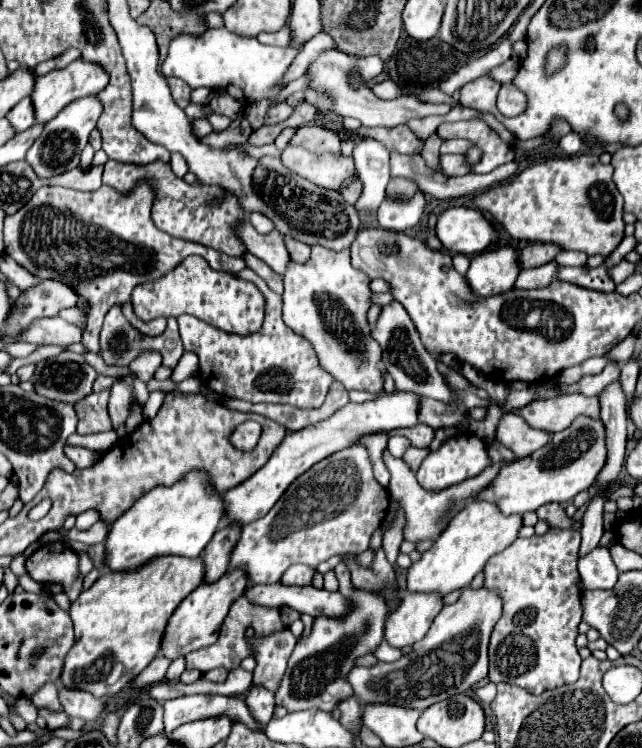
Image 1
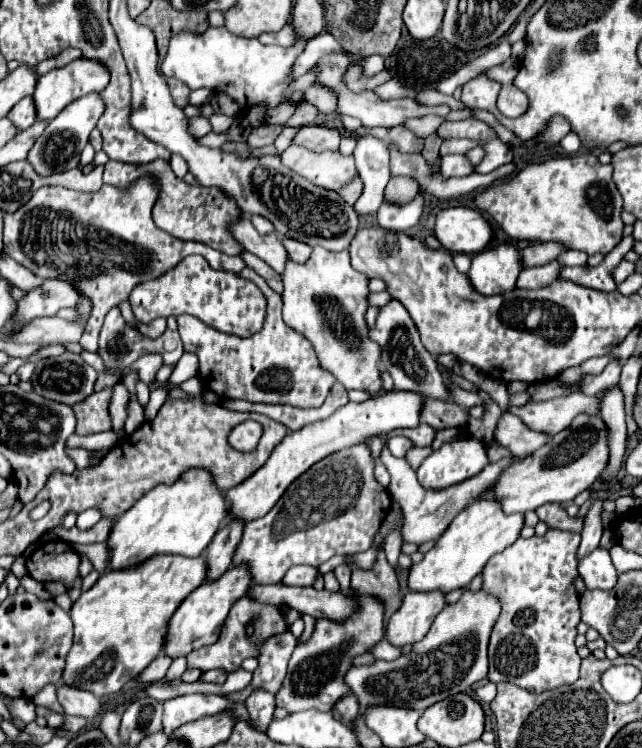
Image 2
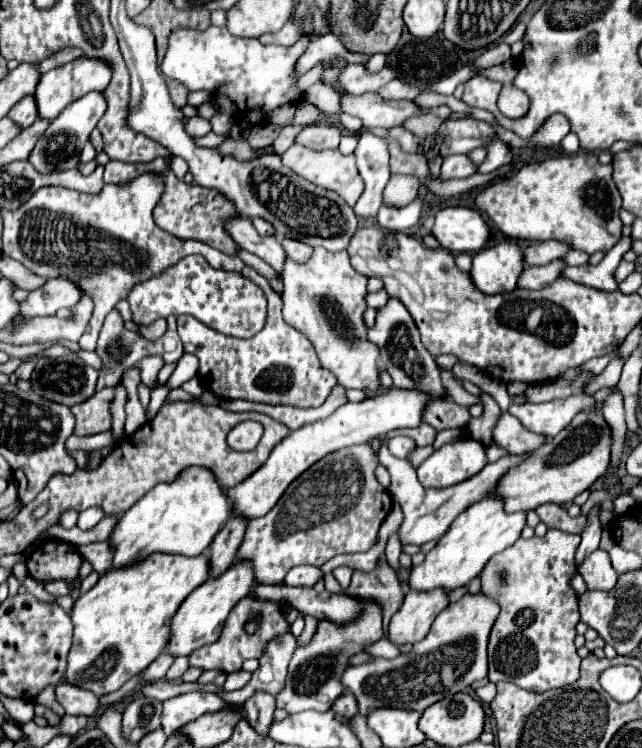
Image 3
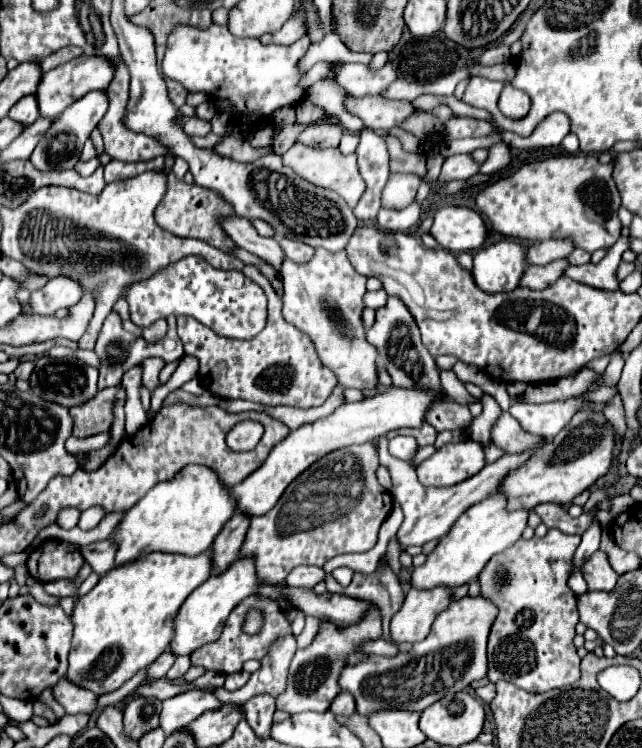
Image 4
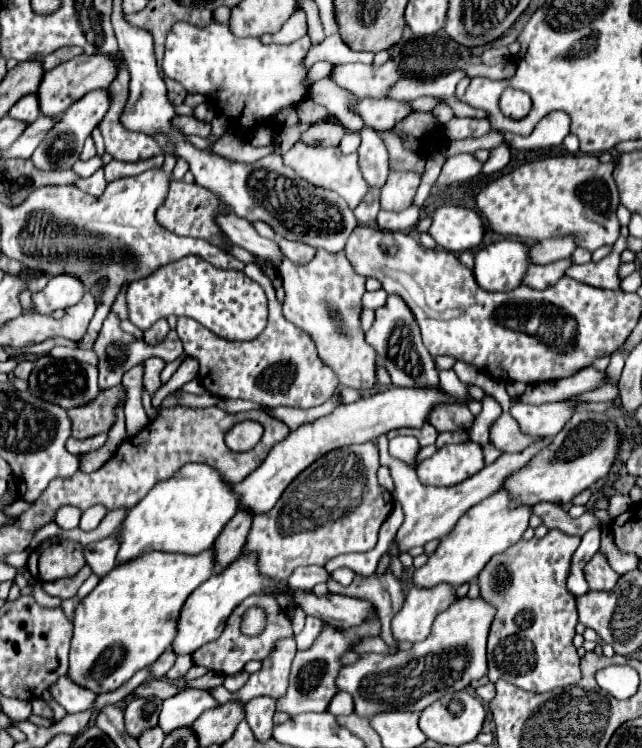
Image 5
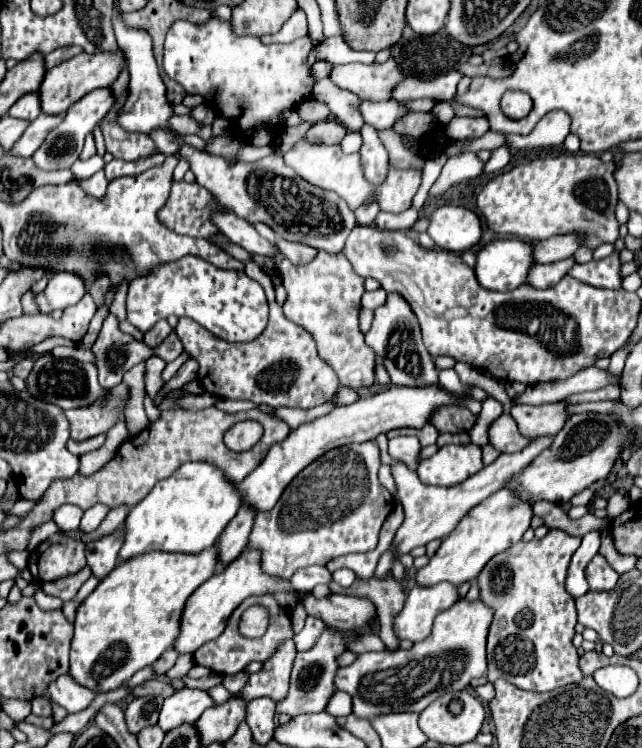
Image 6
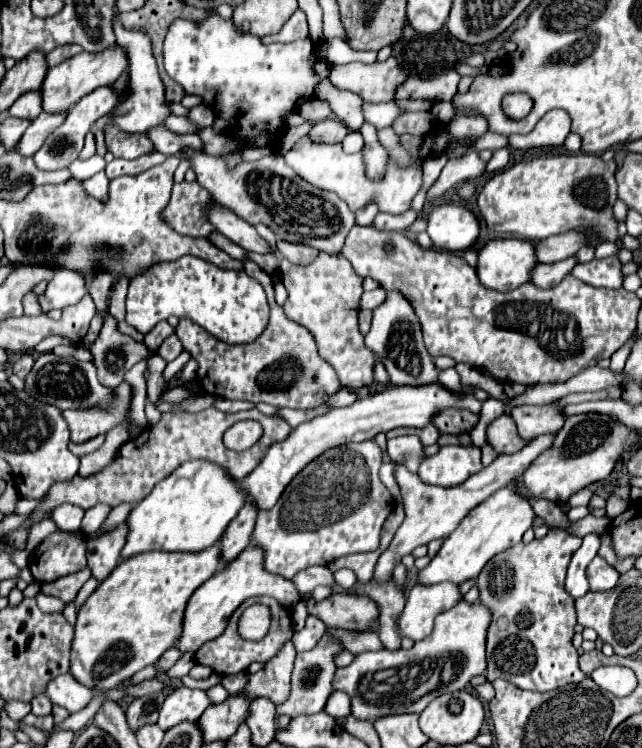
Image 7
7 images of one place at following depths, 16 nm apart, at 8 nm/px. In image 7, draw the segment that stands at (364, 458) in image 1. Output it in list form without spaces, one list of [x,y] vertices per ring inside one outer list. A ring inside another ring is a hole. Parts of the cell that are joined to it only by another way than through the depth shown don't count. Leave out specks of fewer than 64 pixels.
[[[366,440],[360,444],[348,444],[344,448],[332,448],[312,460],[282,492],[280,500],[272,510],[258,512],[258,520],[254,524],[250,544],[264,550],[264,570],[270,574],[278,574],[282,578],[292,578],[300,568],[308,566],[326,566],[330,560],[356,554],[370,552],[378,548],[380,530],[386,516],[394,508],[392,494],[380,484],[378,470],[382,466],[382,452],[374,440]]]

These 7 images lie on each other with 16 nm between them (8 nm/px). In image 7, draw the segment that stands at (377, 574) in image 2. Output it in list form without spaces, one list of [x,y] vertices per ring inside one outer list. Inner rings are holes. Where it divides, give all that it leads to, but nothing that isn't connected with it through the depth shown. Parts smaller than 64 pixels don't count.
[[[370,580],[366,584],[356,582],[349,590],[344,590],[338,584],[332,584],[332,592],[372,598],[376,602],[376,606],[378,606],[378,612],[380,612],[380,630],[378,630],[380,640],[384,642],[384,646],[388,650],[400,648],[400,638],[396,638],[396,624],[394,622],[396,622],[396,616],[404,608],[406,594],[398,588],[398,584],[394,580],[388,580],[388,582]]]

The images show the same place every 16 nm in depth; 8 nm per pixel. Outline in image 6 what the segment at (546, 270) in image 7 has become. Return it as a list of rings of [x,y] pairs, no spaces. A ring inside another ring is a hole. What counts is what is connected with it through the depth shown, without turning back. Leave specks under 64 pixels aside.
[[[572,258],[558,260],[558,262],[552,262],[552,264],[534,264],[534,266],[532,266],[532,272],[528,272],[526,284],[534,286],[534,288],[554,286],[556,280],[564,278],[566,272],[568,272],[572,266],[574,266],[574,260],[572,260]]]

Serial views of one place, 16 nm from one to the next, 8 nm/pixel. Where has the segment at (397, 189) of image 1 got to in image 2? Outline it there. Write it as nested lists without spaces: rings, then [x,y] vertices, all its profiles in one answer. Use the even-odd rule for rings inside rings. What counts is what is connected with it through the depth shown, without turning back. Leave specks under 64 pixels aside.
[[[394,176],[394,178],[390,178],[390,184],[386,188],[386,200],[406,204],[416,196],[416,192],[418,192],[416,180],[404,178],[404,176]]]

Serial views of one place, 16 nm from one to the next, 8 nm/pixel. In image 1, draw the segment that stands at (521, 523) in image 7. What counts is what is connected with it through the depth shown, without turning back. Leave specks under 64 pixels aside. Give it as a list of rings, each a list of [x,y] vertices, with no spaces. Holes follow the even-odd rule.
[[[468,502],[442,530],[430,550],[422,552],[418,562],[412,562],[408,568],[408,592],[436,592],[446,596],[454,590],[470,586],[472,578],[484,568],[490,556],[504,550],[518,538],[518,530],[522,526],[522,516],[512,514],[504,516],[496,508],[496,504],[488,502]]]

